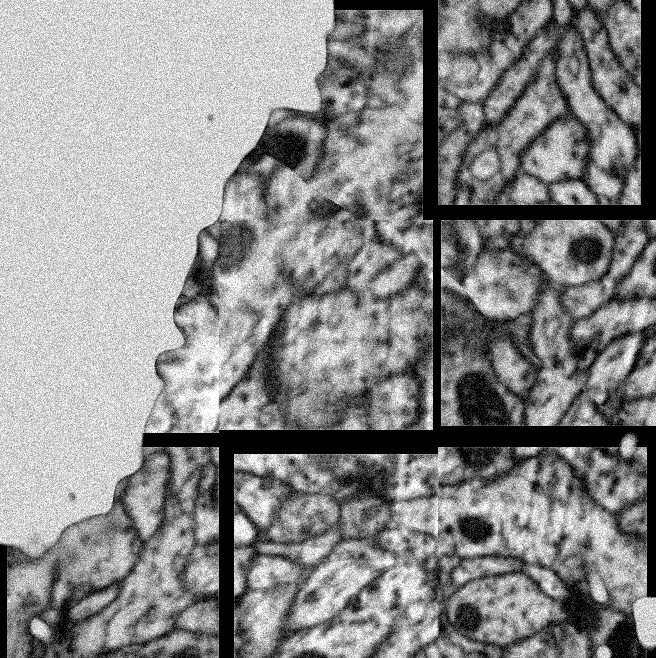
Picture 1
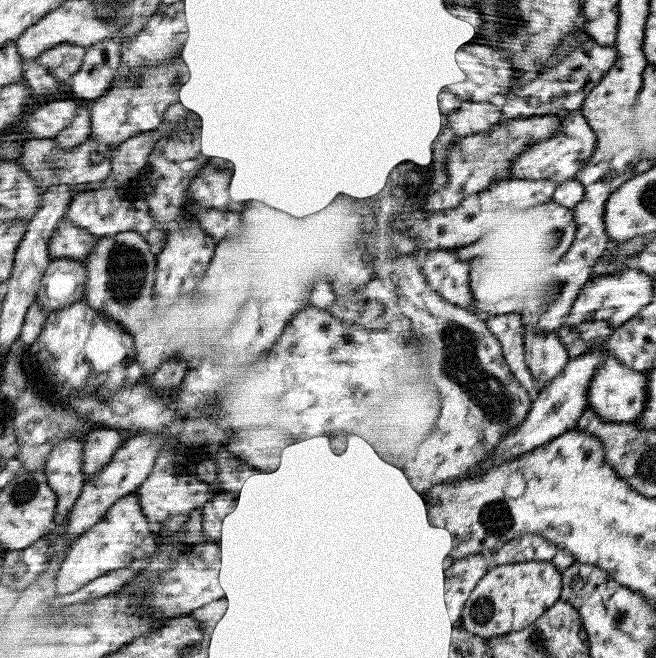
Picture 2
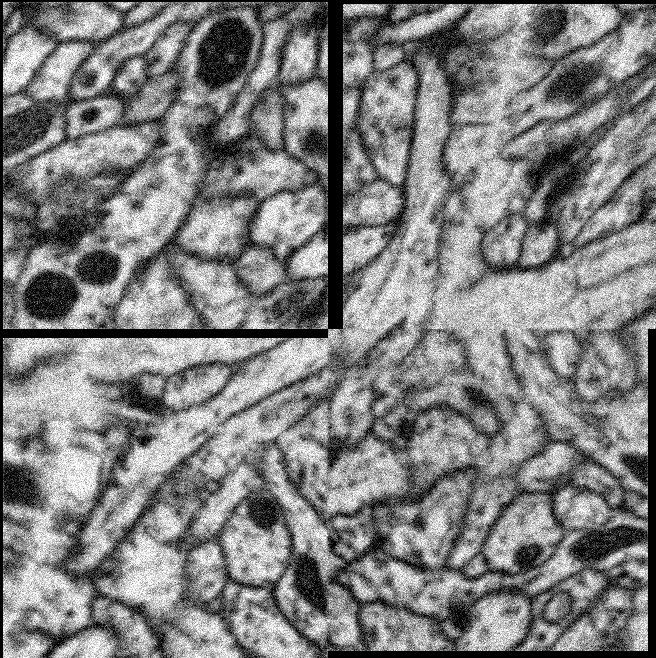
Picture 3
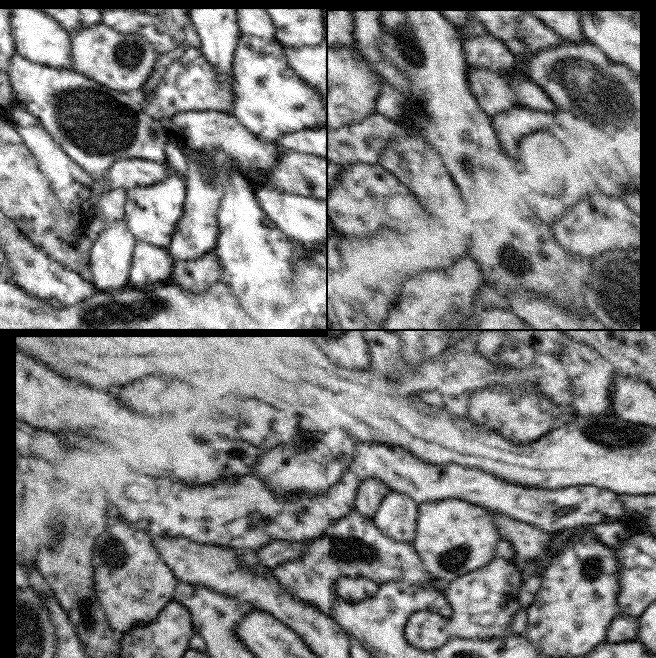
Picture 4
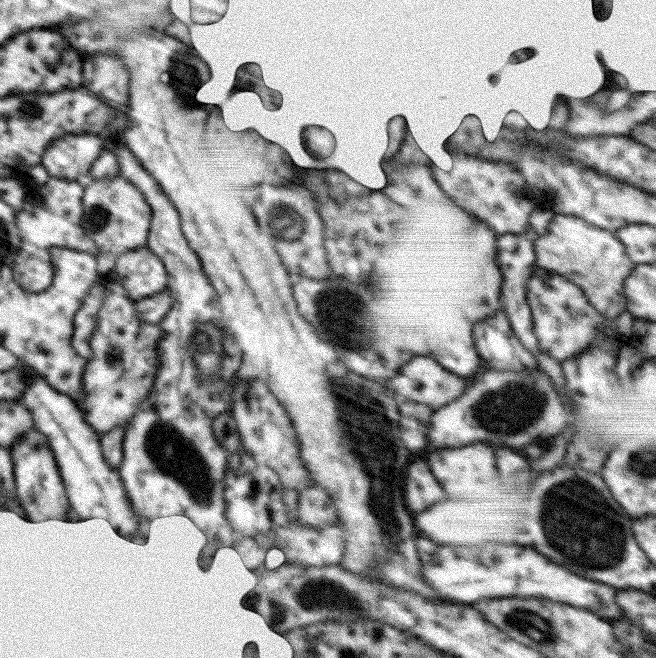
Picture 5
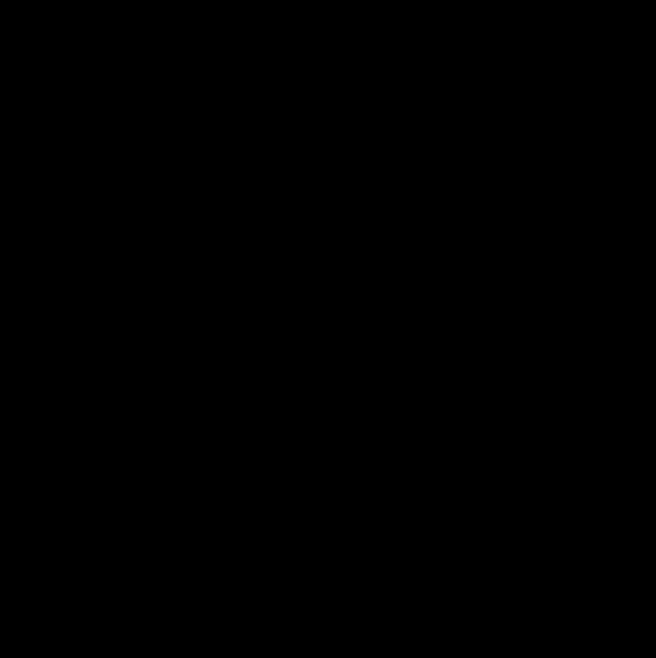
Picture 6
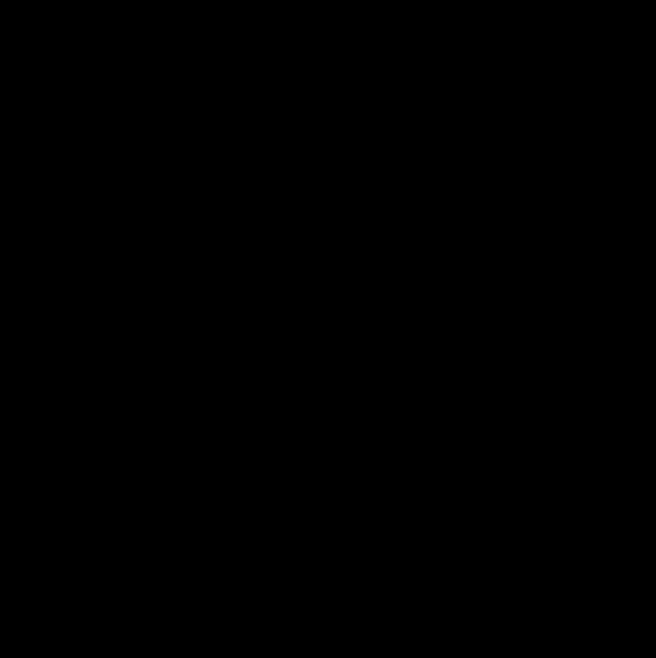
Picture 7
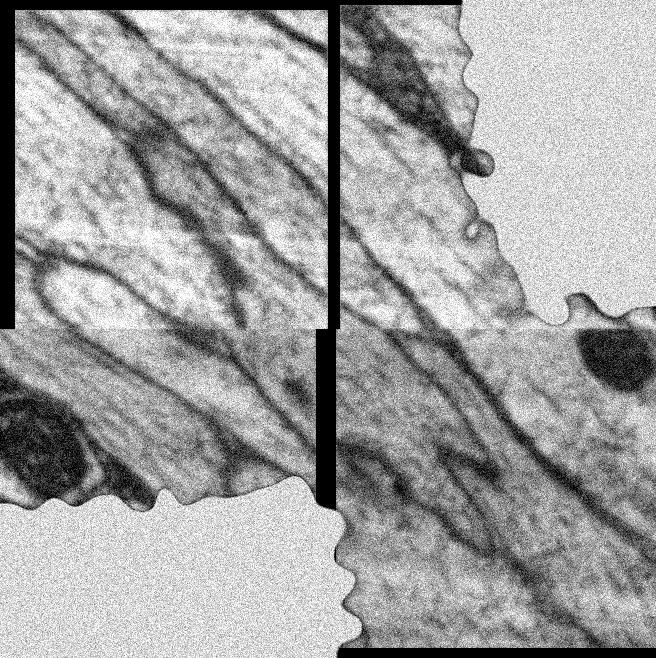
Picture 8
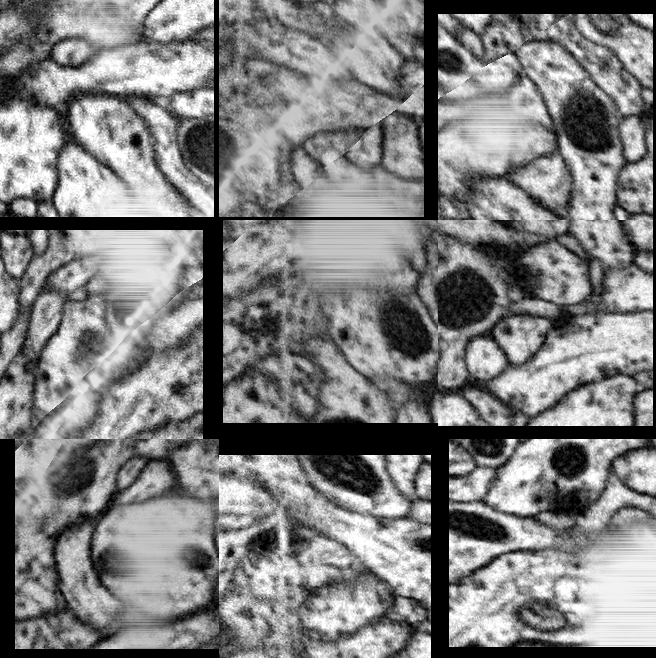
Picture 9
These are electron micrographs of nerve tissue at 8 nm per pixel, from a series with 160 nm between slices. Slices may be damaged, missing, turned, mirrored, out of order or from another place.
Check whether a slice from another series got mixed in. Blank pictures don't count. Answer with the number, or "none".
8

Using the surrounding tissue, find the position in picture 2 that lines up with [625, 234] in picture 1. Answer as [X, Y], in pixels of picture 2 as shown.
[590, 226]

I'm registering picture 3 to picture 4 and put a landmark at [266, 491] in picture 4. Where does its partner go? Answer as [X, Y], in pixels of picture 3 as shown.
[93, 485]

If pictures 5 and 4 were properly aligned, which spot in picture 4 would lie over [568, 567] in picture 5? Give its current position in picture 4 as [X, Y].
[55, 143]

